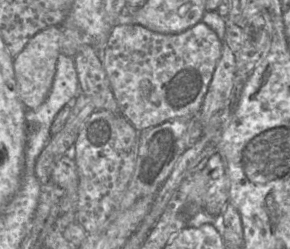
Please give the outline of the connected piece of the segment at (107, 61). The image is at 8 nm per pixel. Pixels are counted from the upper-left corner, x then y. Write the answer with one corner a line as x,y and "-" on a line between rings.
203,21
178,34
161,34
139,24
118,24
109,34
101,61
121,115
140,132
169,120
197,117
222,48
223,42

